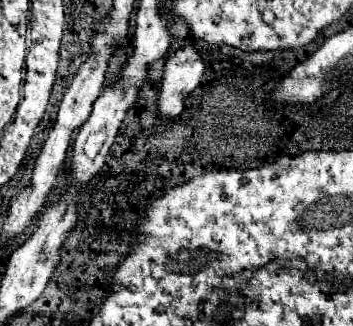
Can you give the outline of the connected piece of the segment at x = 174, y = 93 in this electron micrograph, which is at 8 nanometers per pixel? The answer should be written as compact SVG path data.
M187 45L167 57L157 93L159 119L175 119L183 111L185 97L199 85L203 69L205 65L193 45Z

